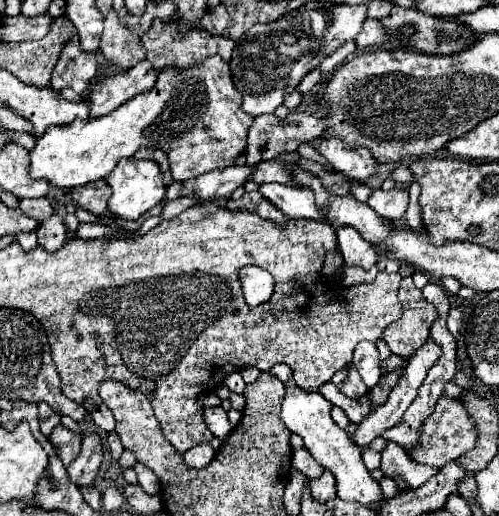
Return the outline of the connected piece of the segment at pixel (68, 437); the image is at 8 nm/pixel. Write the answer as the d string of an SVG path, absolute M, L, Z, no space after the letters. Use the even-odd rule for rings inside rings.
M58 425L50 435L50 443L58 451L58 457L64 465L70 465L70 461L74 461L74 457L80 453L80 441L82 437L78 433L72 433L62 425Z

